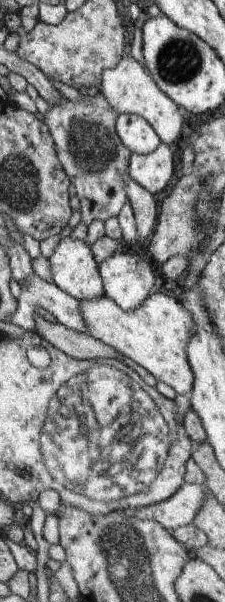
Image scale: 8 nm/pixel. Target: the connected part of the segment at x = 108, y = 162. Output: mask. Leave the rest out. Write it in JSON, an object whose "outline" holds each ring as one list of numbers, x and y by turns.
{"outline":[[100,91,95,96,83,98,80,102,62,99,60,104,50,106,44,123,49,127,63,171,76,186,81,221,90,225,95,219,105,222,117,217,127,202,123,177,128,172,132,153,116,133,118,113,108,105]]}

